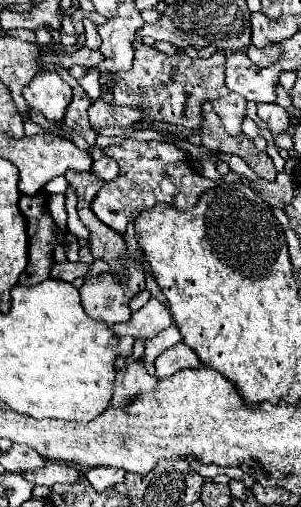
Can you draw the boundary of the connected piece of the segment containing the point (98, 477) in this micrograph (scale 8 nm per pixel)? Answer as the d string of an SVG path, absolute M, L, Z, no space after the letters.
M93 467L85 475L89 483L93 485L95 491L105 491L107 487L113 487L123 481L125 471L123 469L113 469L113 467Z

